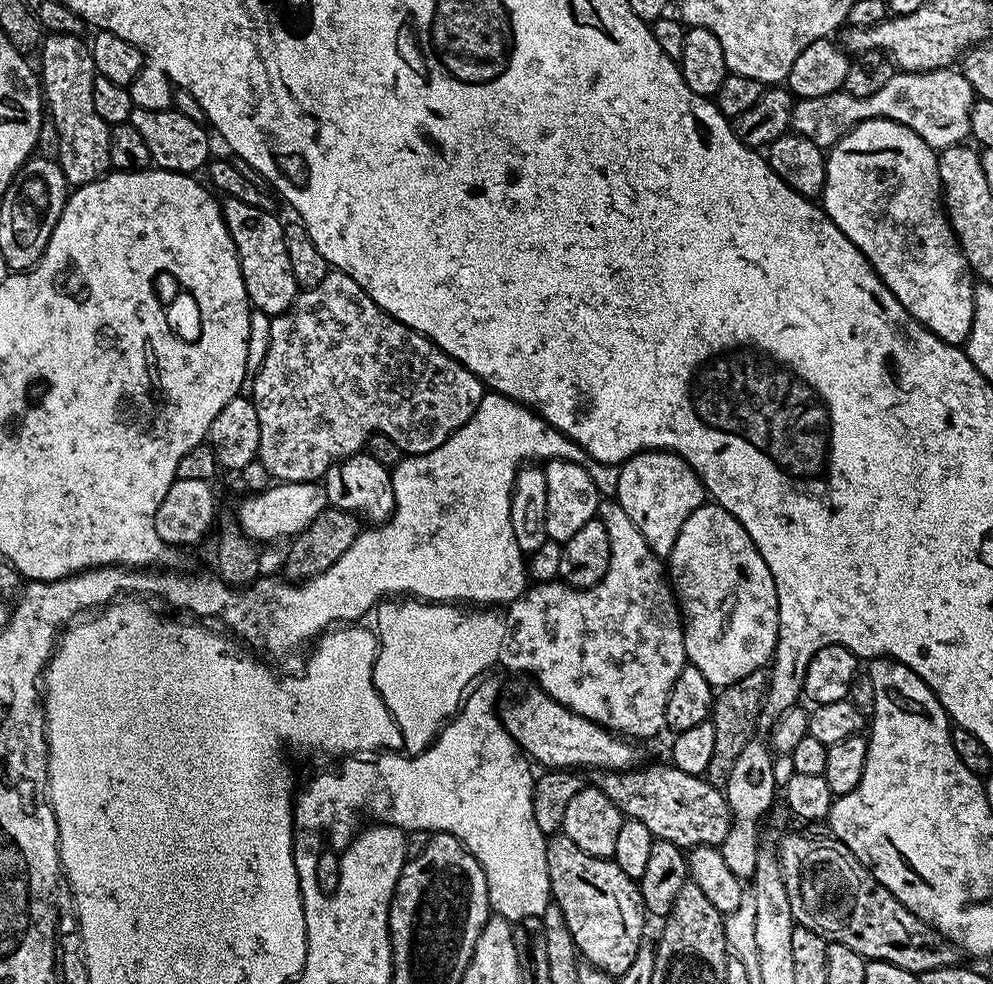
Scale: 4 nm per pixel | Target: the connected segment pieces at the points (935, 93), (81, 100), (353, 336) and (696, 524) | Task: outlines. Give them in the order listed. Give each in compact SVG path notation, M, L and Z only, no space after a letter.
M939 68L933 72L901 72L866 98L854 98L843 90L822 98L797 99L792 105L793 133L810 138L825 150L838 143L855 124L867 120L893 120L914 130L934 150L943 150L969 139L970 110L974 93L963 71Z
M53 32L43 37L38 49L38 79L50 124L56 127L55 155L66 182L73 189L101 180L112 168L108 133L110 125L98 118L98 109L94 107L96 67L91 47L82 41L80 36Z
M335 270L329 271L326 278L322 278L322 282L318 282L318 286L313 288L305 288L303 291L297 295L297 298L289 308L282 313L281 316L271 317L270 323L272 324L268 328L268 349L264 352L264 361L260 364L260 373L256 376L256 381L252 384L252 392L250 391L250 399L256 403L256 409L258 410L258 426L260 427L260 441L258 442L258 450L256 455L258 457L258 464L261 464L270 475L273 476L273 481L276 482L287 482L290 484L310 484L313 482L323 481L327 471L332 467L334 462L339 462L349 456L357 455L365 447L365 444L370 437L376 433L382 435L388 435L398 447L401 448L404 454L411 454L413 456L423 456L425 452L432 452L438 446L442 446L442 442L446 442L453 434L455 434L456 429L462 427L468 419L474 414L474 410L478 406L478 402L486 391L486 385L484 381L478 379L478 377L469 370L464 364L459 364L452 357L447 356L437 344L432 343L432 341L427 340L427 338L420 332L415 332L412 328L406 327L402 322L398 322L390 314L386 314L383 310L375 304L371 298L364 293L362 286L358 286L358 282L354 282L354 278L347 276L345 272L338 272Z
M712 507L695 508L685 516L684 524L672 546L670 561L672 560L672 572L676 575L674 588L678 593L678 604L686 617L683 629L687 663L697 668L709 684L731 686L748 678L755 668L769 663L780 627L780 607L776 601L774 578L766 562L760 557L760 552L752 545L752 539L746 534L746 530L726 509Z

